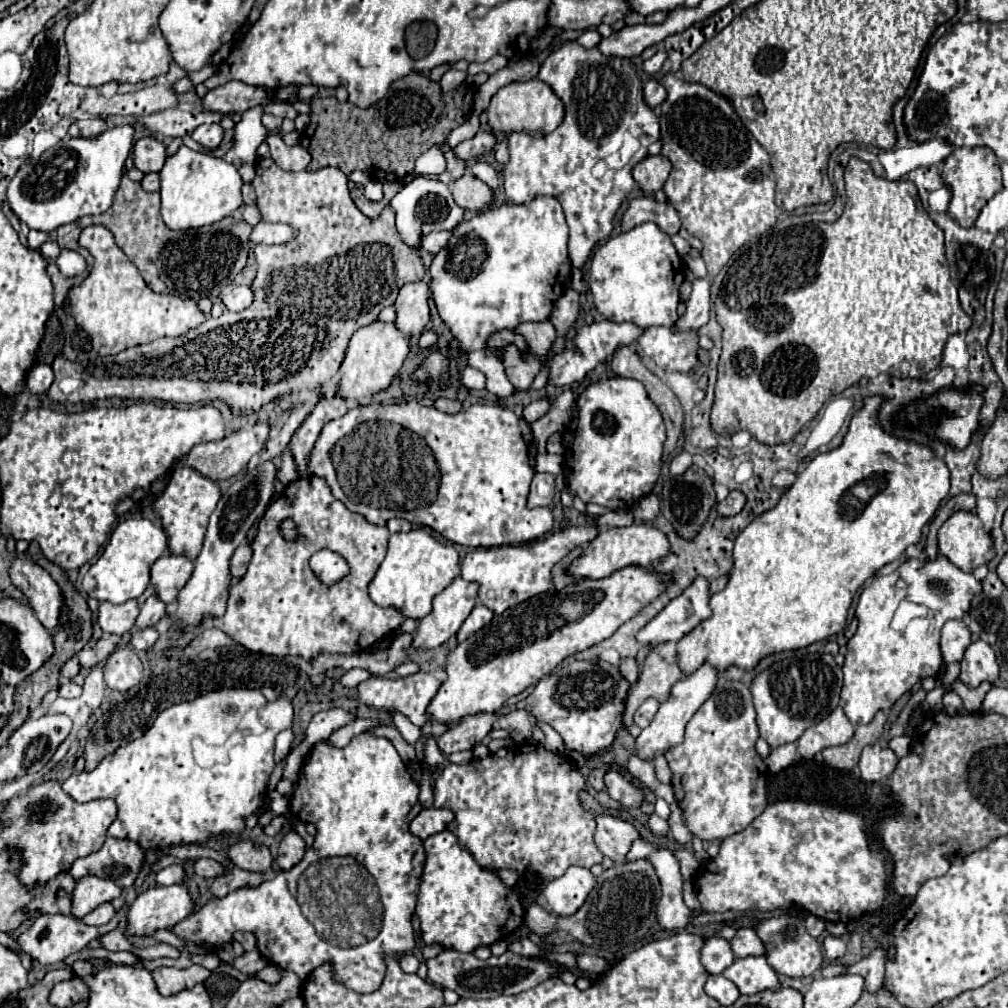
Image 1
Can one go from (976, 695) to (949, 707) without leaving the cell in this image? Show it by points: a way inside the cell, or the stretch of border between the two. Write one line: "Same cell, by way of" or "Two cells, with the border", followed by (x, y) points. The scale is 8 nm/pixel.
Two cells, with the border (952, 686), (953, 690), (956, 690), (956, 693), (958, 693), (958, 695), (961, 697), (965, 712)

